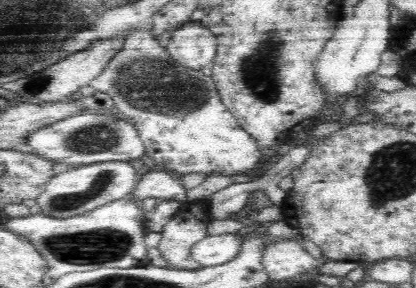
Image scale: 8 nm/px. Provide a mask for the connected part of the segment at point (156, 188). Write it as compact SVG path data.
M145 165L145 168L144 176L141 177L141 181L131 196L134 200L139 201L142 198L155 197L160 200L186 201L192 196L183 185L181 175L149 165Z

